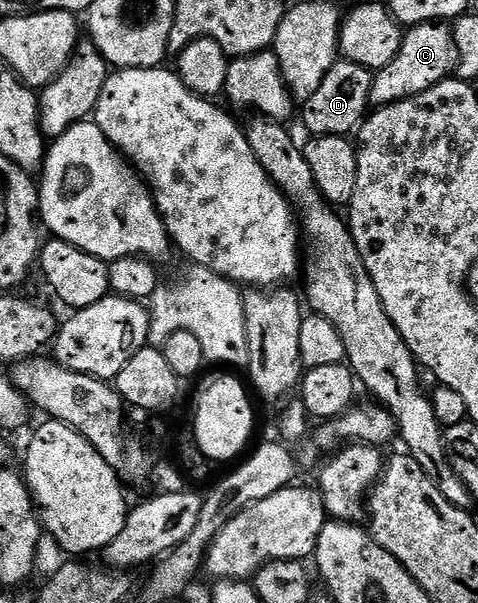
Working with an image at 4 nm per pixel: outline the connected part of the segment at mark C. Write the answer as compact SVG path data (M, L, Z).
M423 22L404 30L402 48L398 56L386 64L386 68L375 71L370 92L370 103L379 108L401 102L407 98L426 92L426 88L434 88L439 82L457 73L460 65L458 44L454 44L451 25L444 22Z

